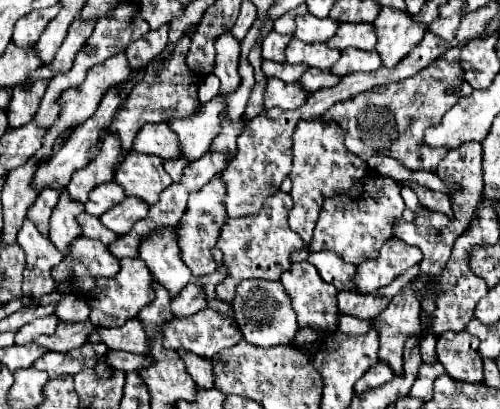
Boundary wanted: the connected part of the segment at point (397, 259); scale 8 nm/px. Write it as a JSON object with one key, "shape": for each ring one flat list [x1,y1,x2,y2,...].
{"shape":[[393,237,381,247,379,255,373,261,365,261,357,267,357,289,361,293,377,291,379,287,389,285,405,269,417,265,419,261,421,251,417,247,409,247,401,239]]}

